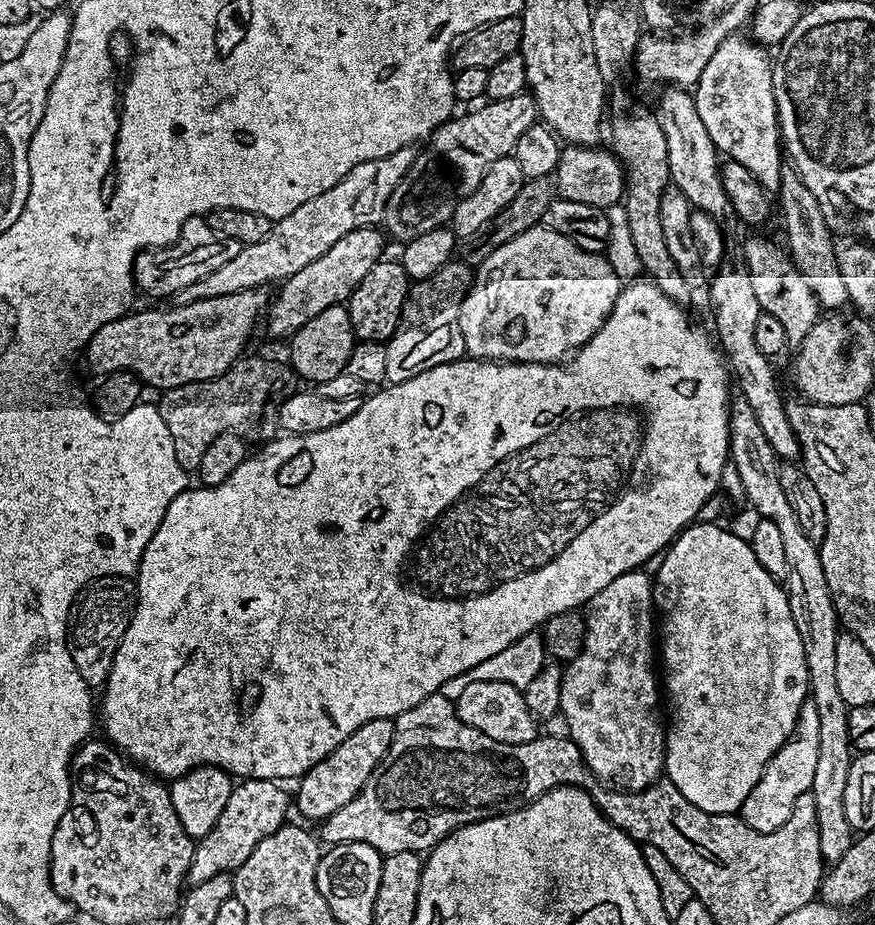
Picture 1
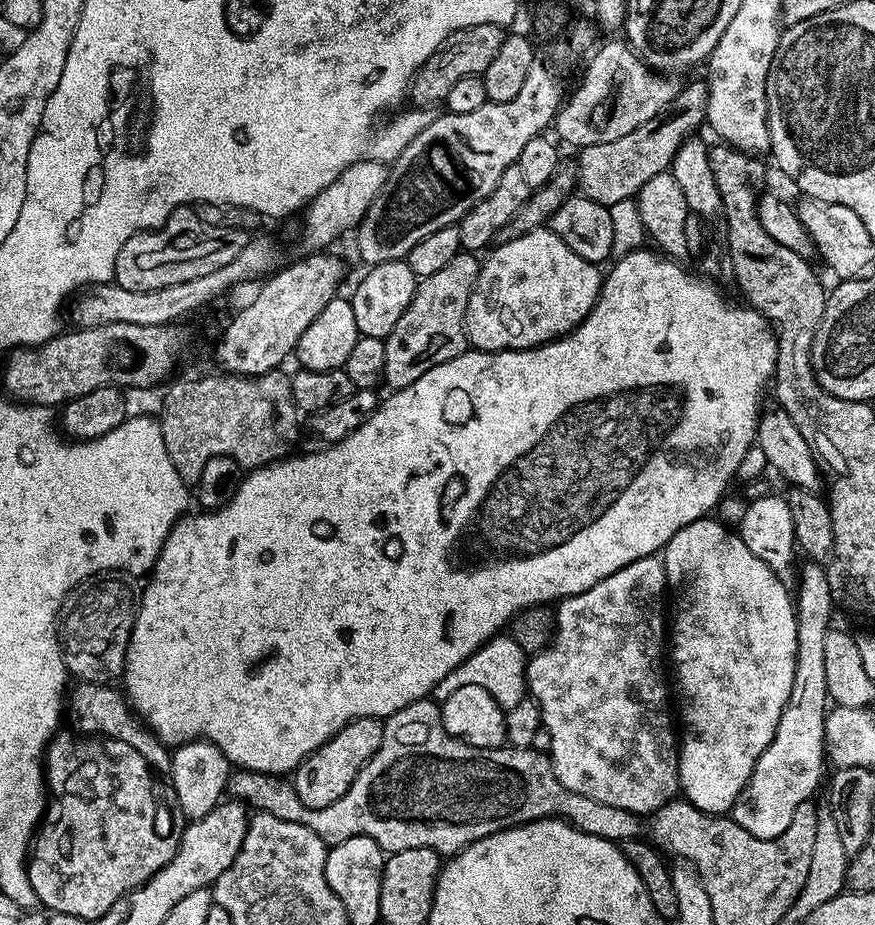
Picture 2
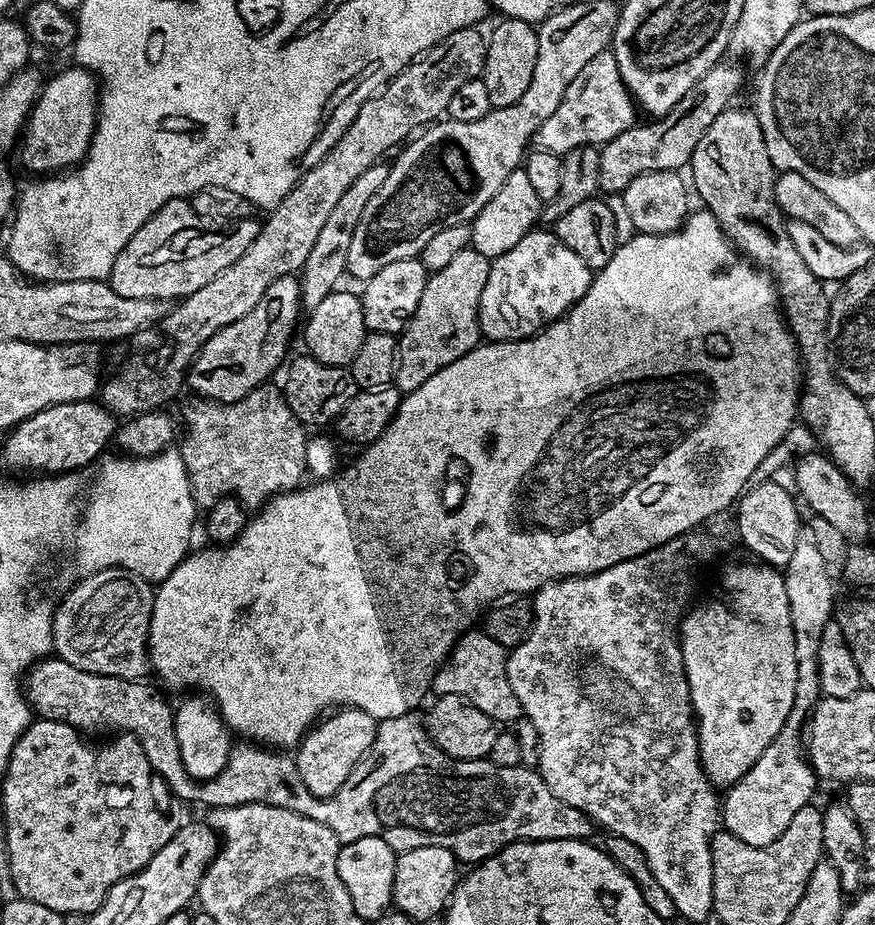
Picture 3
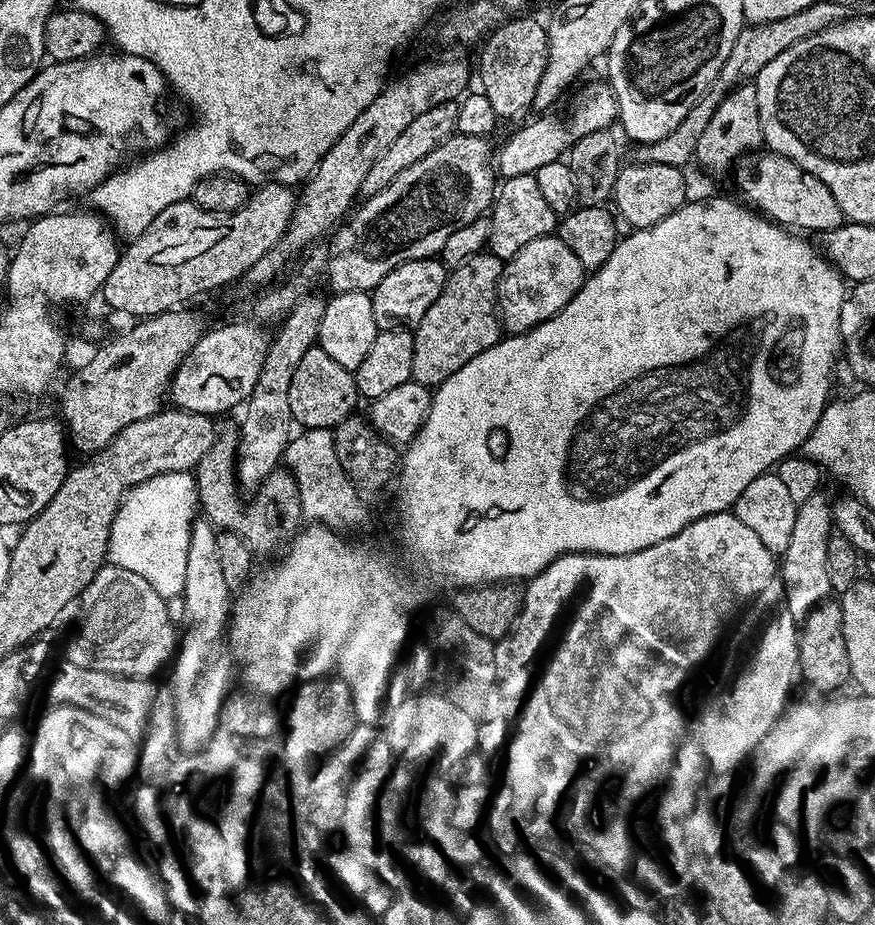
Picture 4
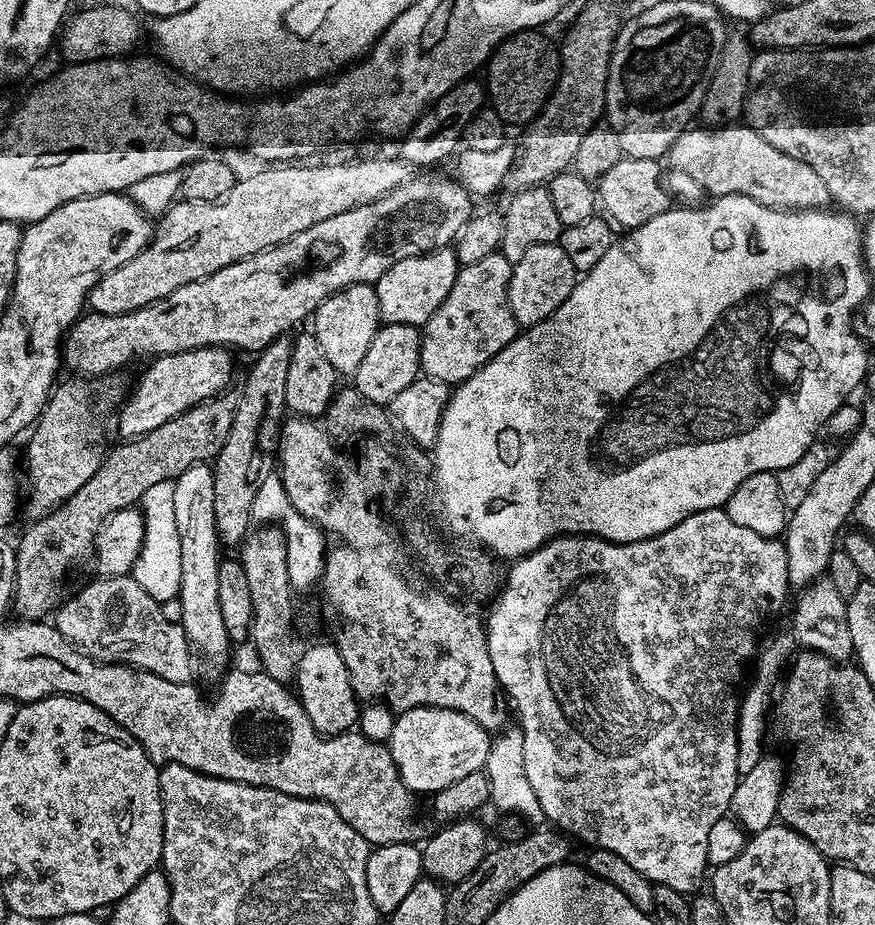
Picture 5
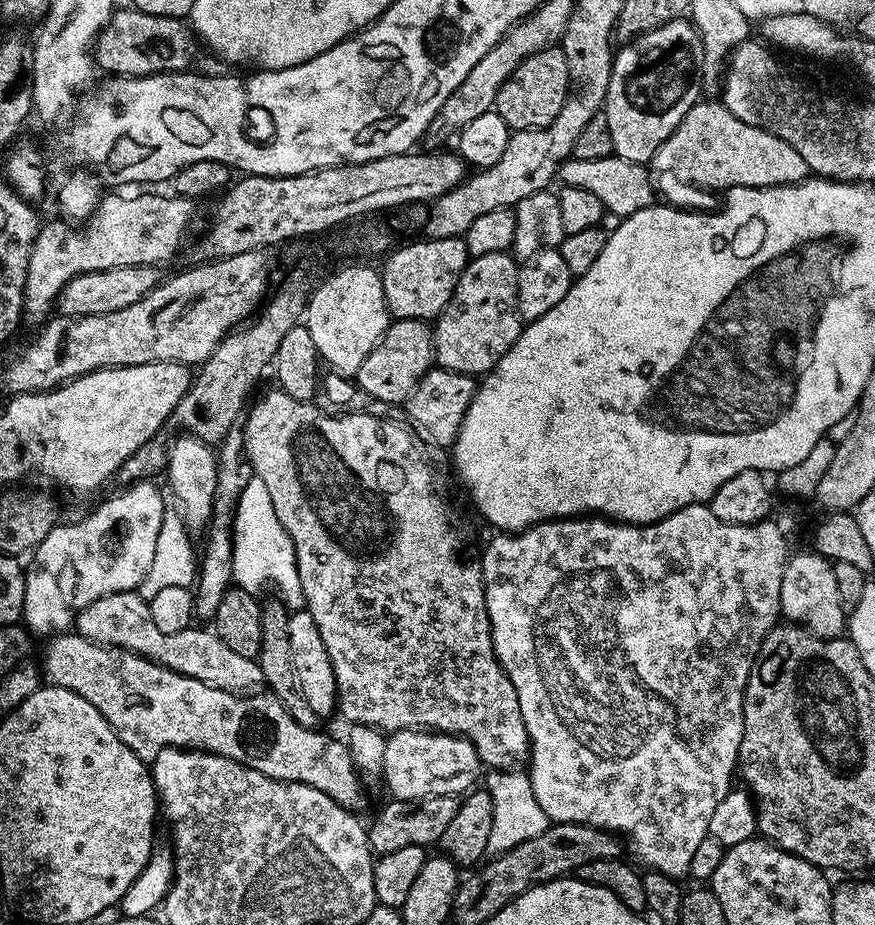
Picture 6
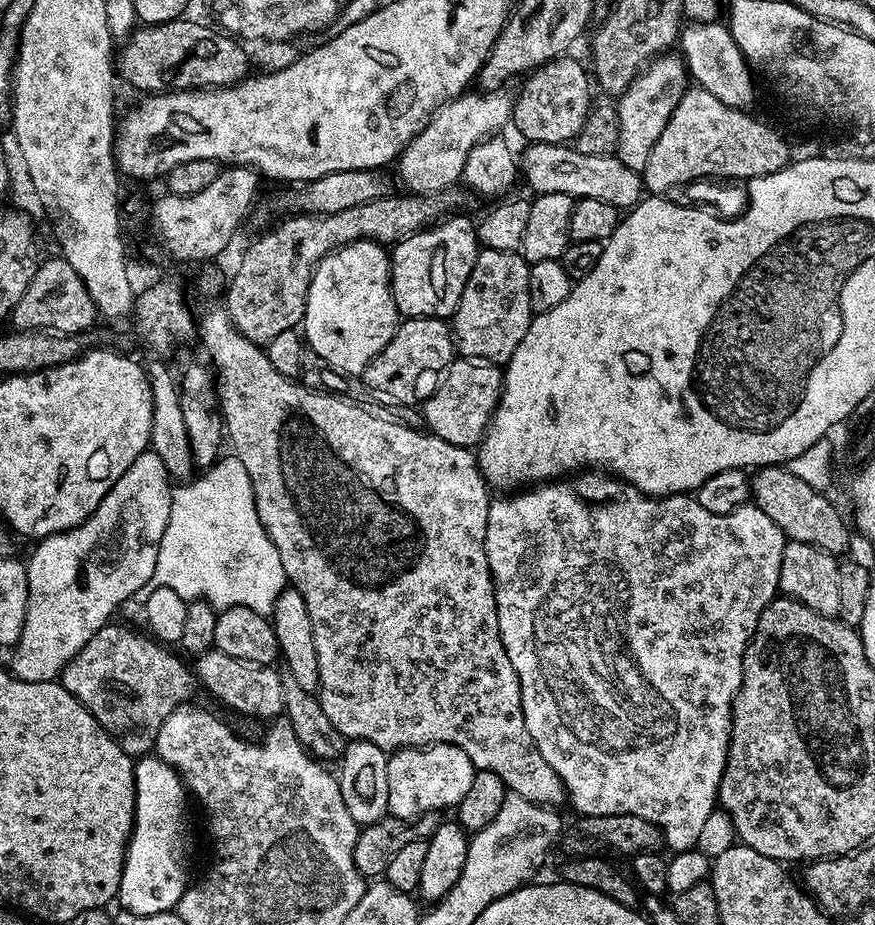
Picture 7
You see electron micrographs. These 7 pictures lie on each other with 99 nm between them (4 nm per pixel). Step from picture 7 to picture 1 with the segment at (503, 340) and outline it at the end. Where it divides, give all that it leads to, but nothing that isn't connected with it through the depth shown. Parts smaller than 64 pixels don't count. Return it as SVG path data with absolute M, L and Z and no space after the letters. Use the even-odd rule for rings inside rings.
M450 262L442 270L434 270L430 278L417 280L409 287L402 306L402 314L394 334L386 343L386 381L388 384L406 382L422 370L449 364L465 355L464 339L460 329L460 307L474 272L463 262Z

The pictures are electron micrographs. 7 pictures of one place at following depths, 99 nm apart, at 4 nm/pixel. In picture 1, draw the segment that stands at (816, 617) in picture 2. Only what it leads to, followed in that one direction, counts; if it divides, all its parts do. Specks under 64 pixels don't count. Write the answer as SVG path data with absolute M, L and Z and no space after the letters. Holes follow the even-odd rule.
M809 698L798 710L798 722L790 734L790 738L770 758L766 770L758 778L758 786L746 794L746 802L742 802L739 810L740 819L750 826L750 830L773 832L778 826L786 826L786 818L794 814L794 802L802 798L802 794L812 791L814 769L818 762L819 723L818 710Z

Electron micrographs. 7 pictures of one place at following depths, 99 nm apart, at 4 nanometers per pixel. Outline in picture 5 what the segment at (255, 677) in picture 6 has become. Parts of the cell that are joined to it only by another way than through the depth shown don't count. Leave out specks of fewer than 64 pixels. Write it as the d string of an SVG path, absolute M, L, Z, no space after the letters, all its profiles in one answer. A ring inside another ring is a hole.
M135 575L100 576L77 596L63 601L54 613L56 629L74 647L103 664L128 664L142 672L153 672L175 684L187 684L192 677L193 649L180 623L172 624L162 614L161 601L150 598Z

